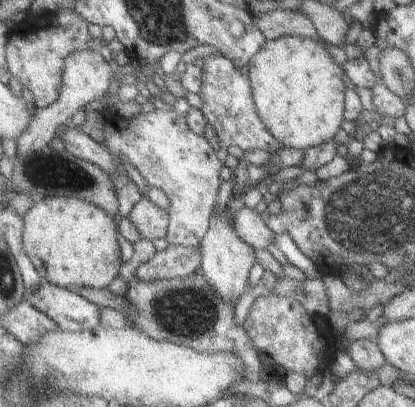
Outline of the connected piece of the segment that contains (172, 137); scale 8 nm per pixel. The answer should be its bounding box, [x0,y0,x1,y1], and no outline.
[96,105,222,248]

